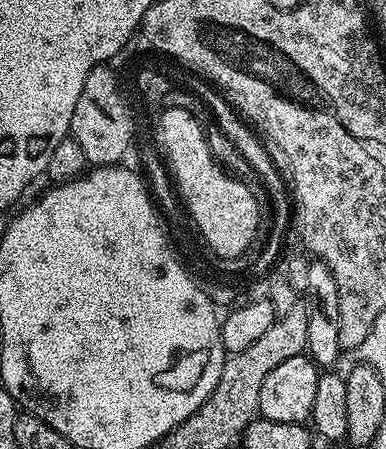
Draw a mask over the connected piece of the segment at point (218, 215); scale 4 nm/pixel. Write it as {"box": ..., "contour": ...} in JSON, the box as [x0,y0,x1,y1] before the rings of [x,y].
{"box":[153,108,261,256],"contour":[[[163,108],[158,116],[163,120],[163,128],[153,128],[153,132],[163,136],[163,145],[167,147],[167,156],[171,156],[175,176],[179,176],[183,196],[187,196],[195,220],[203,224],[207,240],[211,240],[219,252],[227,252],[227,256],[231,256],[231,252],[240,252],[243,244],[251,240],[251,232],[257,236],[261,232],[256,193],[247,189],[250,187],[244,181],[235,179],[211,153],[200,117],[187,110],[167,108]]]}

